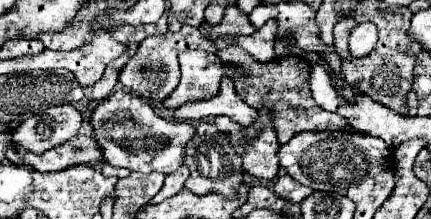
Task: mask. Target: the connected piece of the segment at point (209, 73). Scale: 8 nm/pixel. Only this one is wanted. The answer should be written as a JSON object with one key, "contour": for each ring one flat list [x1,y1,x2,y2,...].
{"contour":[[181,52,181,82,179,86,165,98,167,108,177,108,185,102,213,98,219,90,221,76,232,70,234,73,241,73,238,68,231,68,225,62,219,62,215,54,207,52]]}

